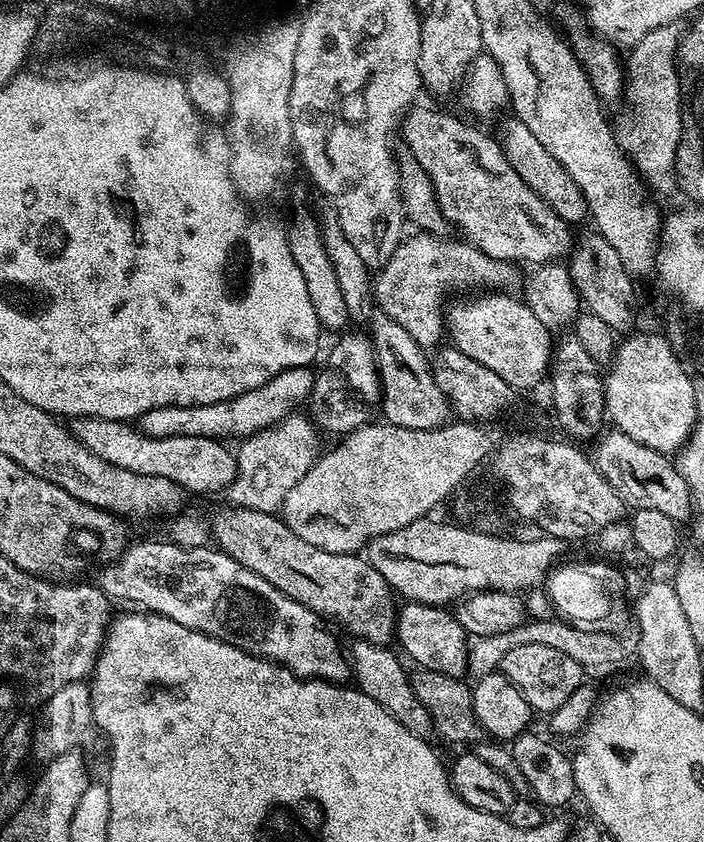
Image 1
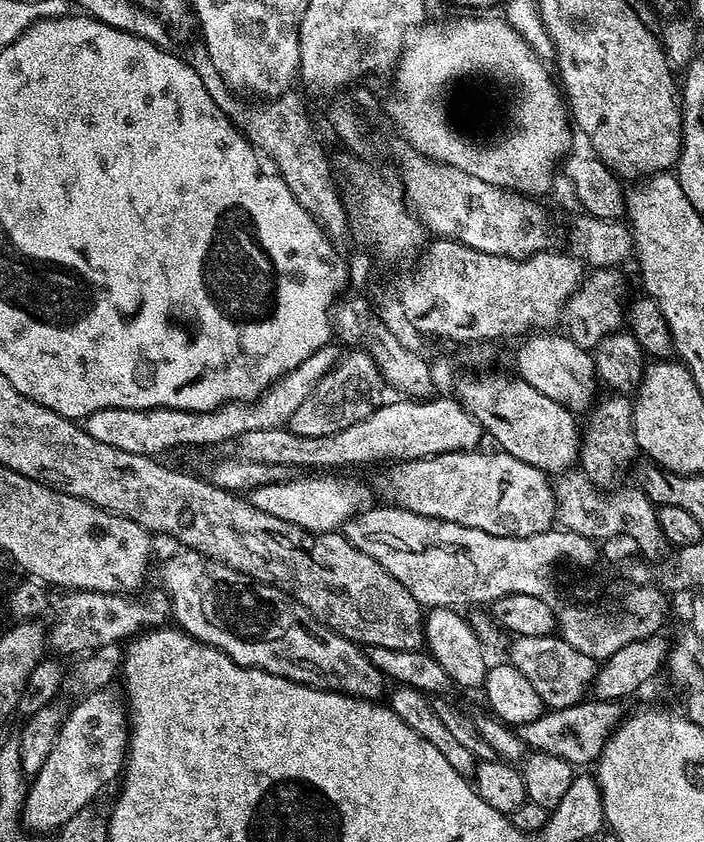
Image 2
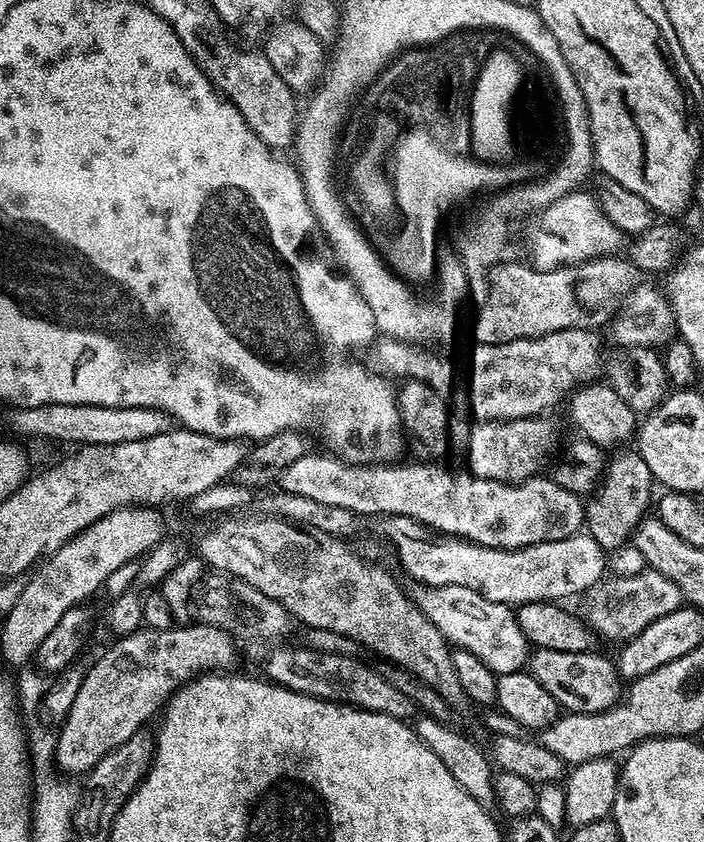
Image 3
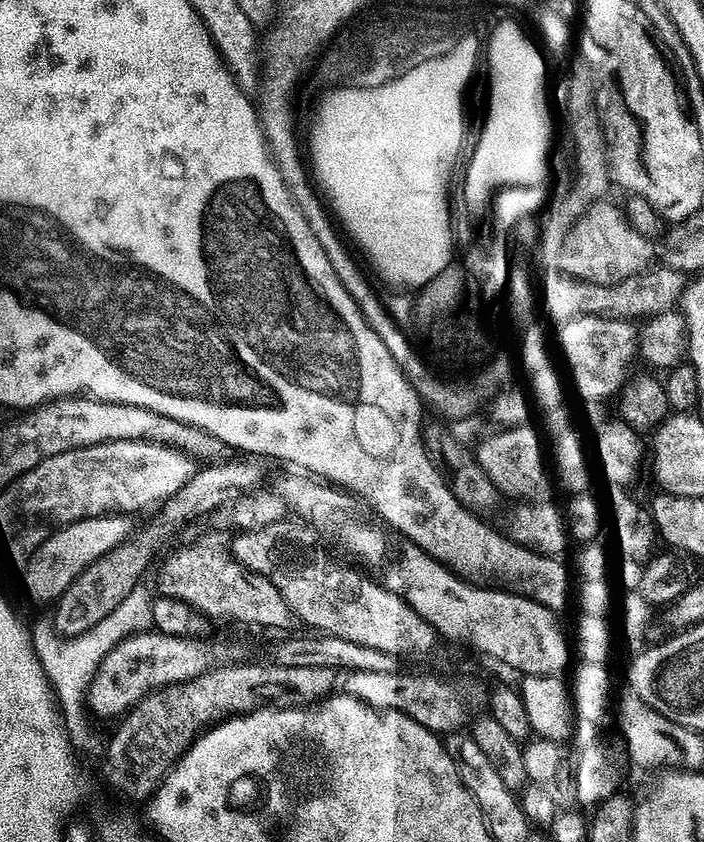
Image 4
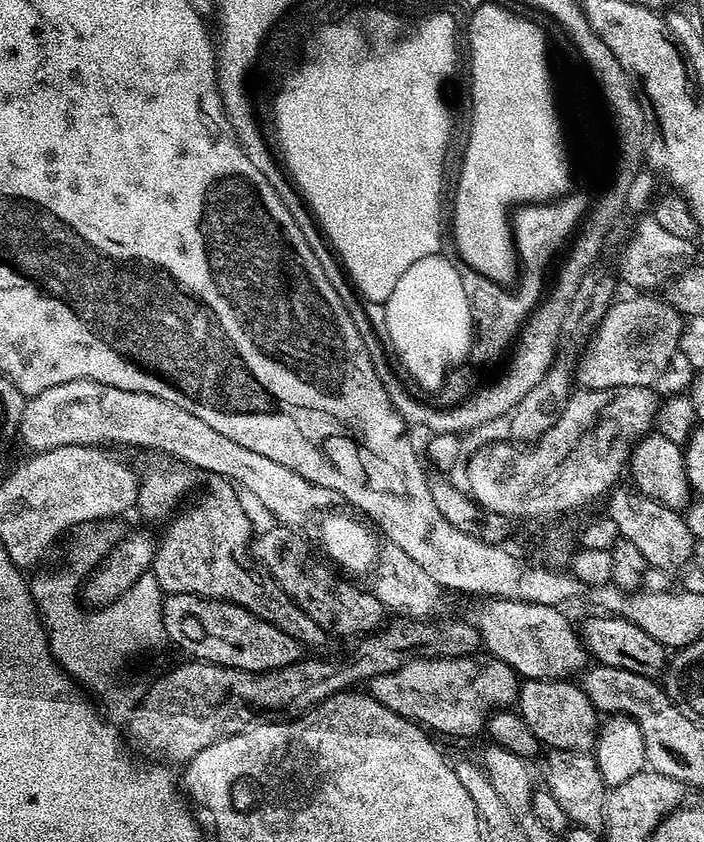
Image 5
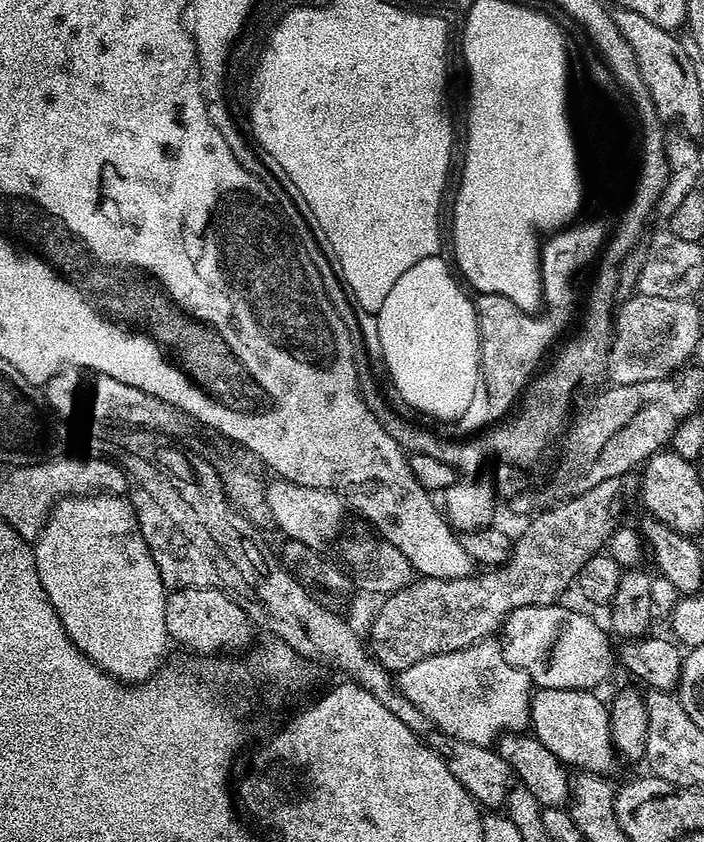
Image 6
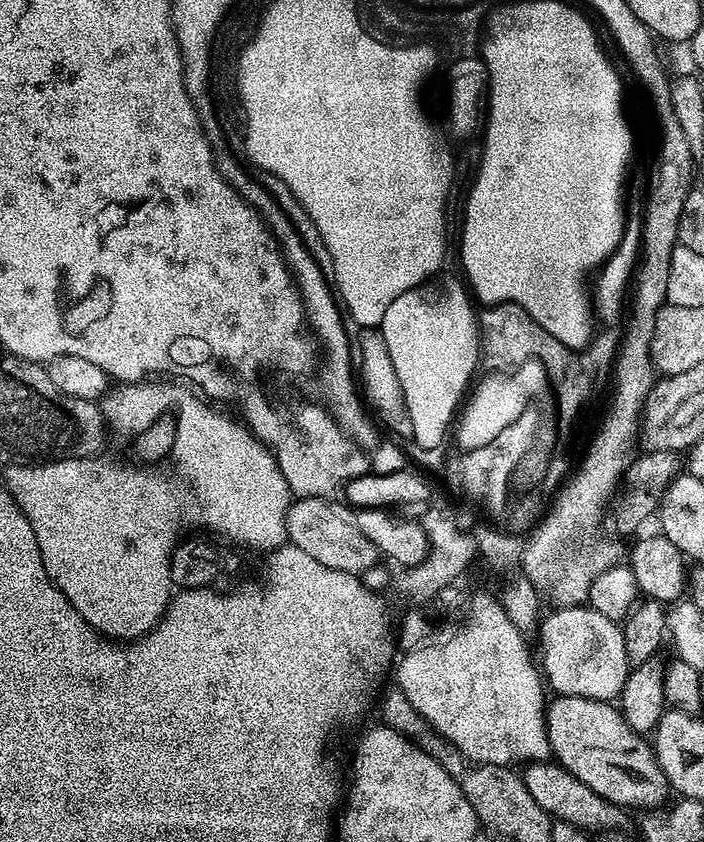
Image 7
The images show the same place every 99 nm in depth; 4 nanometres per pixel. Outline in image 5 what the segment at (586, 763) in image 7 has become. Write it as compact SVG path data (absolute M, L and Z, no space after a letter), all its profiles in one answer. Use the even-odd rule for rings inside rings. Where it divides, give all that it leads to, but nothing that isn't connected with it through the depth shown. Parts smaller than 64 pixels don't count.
M527 679L520 687L518 712L545 747L571 752L589 751L598 734L598 710L583 687L572 682L563 679Z

